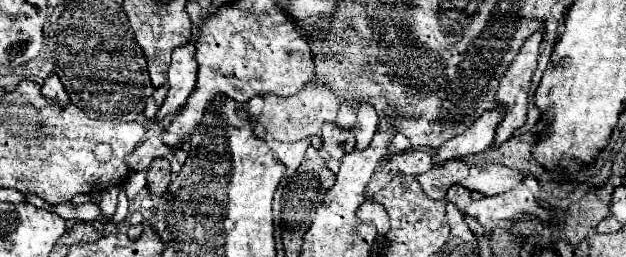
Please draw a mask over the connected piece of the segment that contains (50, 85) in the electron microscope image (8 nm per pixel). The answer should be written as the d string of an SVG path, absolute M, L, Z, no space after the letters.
M50 73L50 75L44 79L42 91L44 91L46 97L58 99L58 101L62 101L62 103L64 103L64 99L68 99L68 93L64 91L64 87L62 87L62 83L60 83L60 79L58 79L56 73Z

